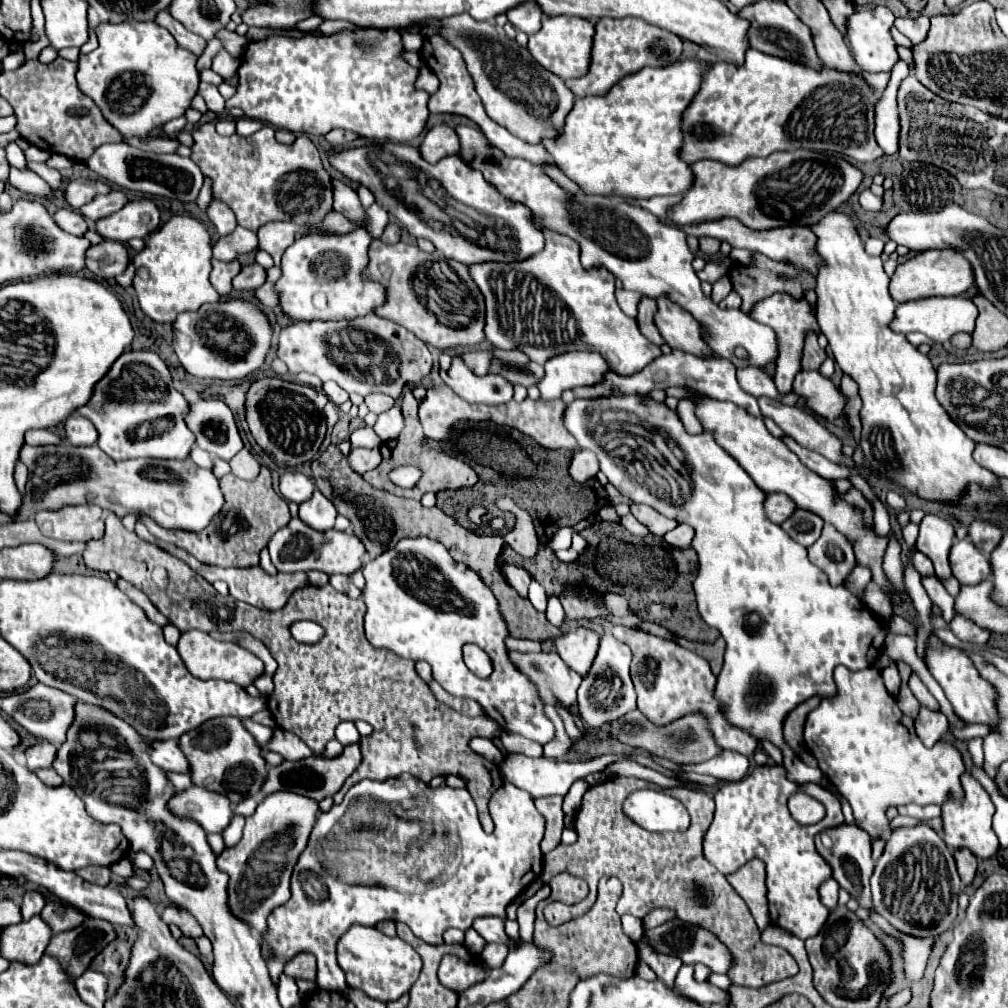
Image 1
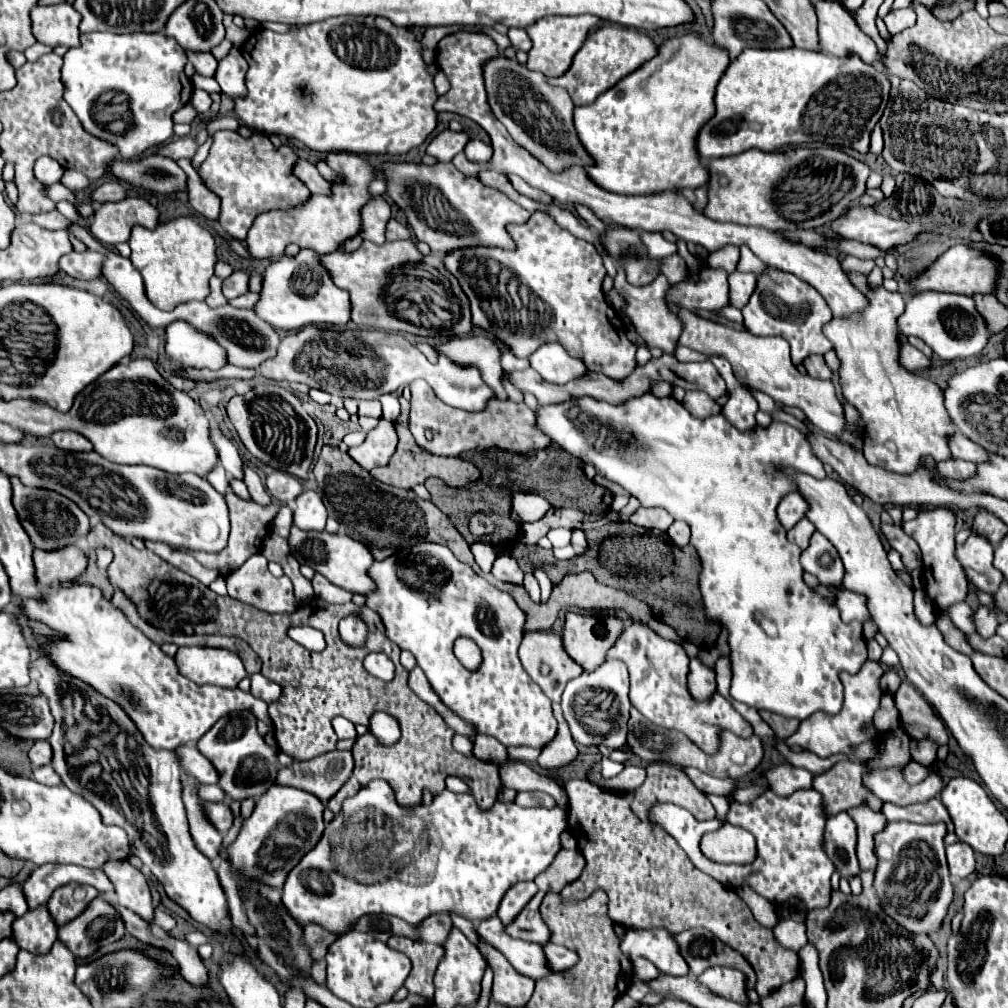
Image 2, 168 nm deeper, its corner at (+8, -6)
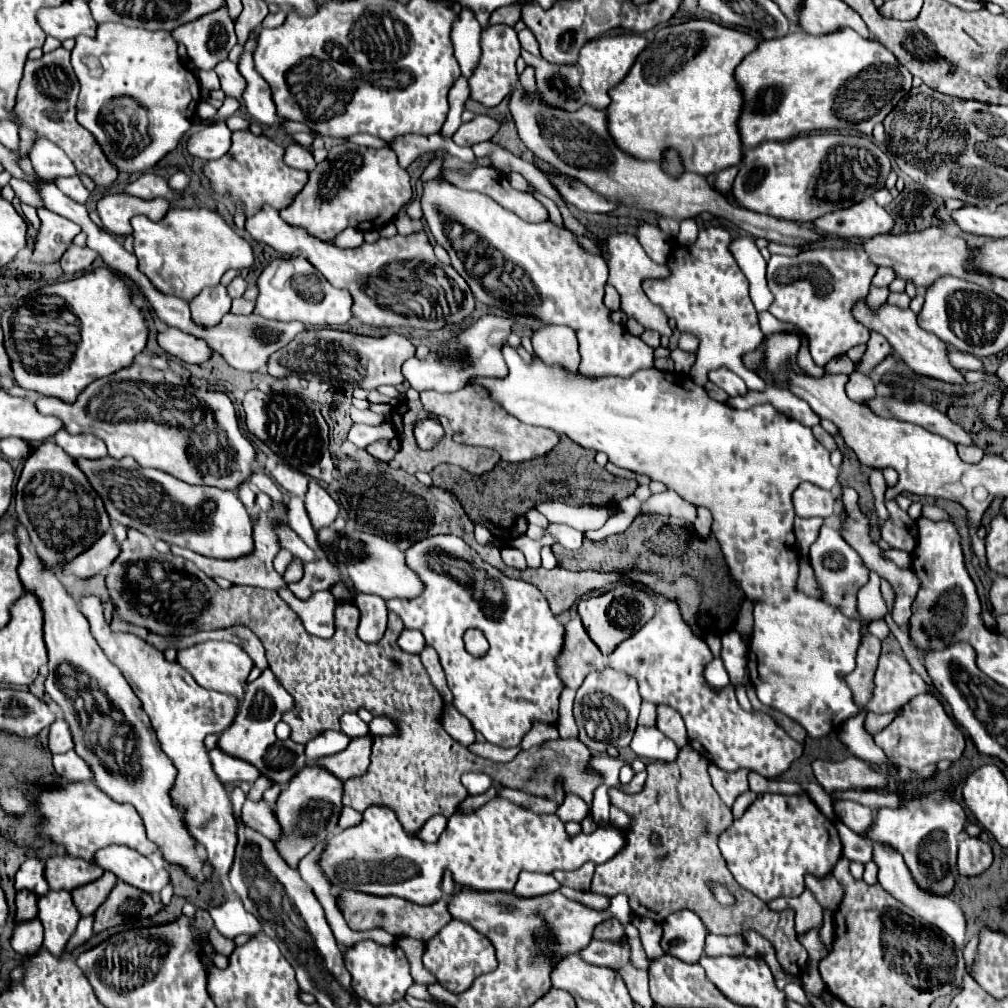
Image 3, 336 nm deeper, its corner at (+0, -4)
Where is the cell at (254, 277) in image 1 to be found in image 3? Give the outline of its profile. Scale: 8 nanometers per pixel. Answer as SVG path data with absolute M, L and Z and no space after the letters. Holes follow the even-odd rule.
M241 275L235 277L235 279L229 283L229 287L227 287L227 291L229 291L231 297L241 297L241 295L245 293L245 289L247 289L247 281L245 281Z

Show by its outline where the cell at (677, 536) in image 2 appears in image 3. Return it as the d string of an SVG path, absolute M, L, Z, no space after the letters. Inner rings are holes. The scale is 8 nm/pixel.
M697 509L697 519L693 521L693 527L697 531L699 537L707 537L709 535L709 525L711 525L711 513L707 509Z

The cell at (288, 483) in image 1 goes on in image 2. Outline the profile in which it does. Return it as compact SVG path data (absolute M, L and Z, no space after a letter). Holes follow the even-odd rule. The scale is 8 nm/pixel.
M285 471L269 473L265 479L265 485L267 485L267 491L271 493L271 497L275 497L281 503L293 503L295 497L303 491L301 481Z

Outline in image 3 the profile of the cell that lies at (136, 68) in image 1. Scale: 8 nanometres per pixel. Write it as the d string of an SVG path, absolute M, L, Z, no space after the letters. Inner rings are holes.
M105 23L105 25L99 25L97 29L97 37L95 39L89 39L89 37L77 37L75 39L75 49L71 51L71 65L73 65L73 71L79 79L79 85L81 85L81 91L79 91L79 101L77 101L77 121L95 135L95 139L99 141L101 149L105 151L105 155L109 157L109 161L113 165L117 165L119 171L125 171L125 173L137 173L137 171L143 171L143 169L151 169L161 157L165 157L169 151L173 151L177 147L177 143L181 141L181 137L189 131L191 123L193 123L193 117L195 117L195 109L201 101L201 91L199 91L199 81L195 77L195 73L191 73L179 59L177 55L177 41L173 39L172 35L168 31L147 31L147 29L129 29L125 25L117 25L117 23Z

